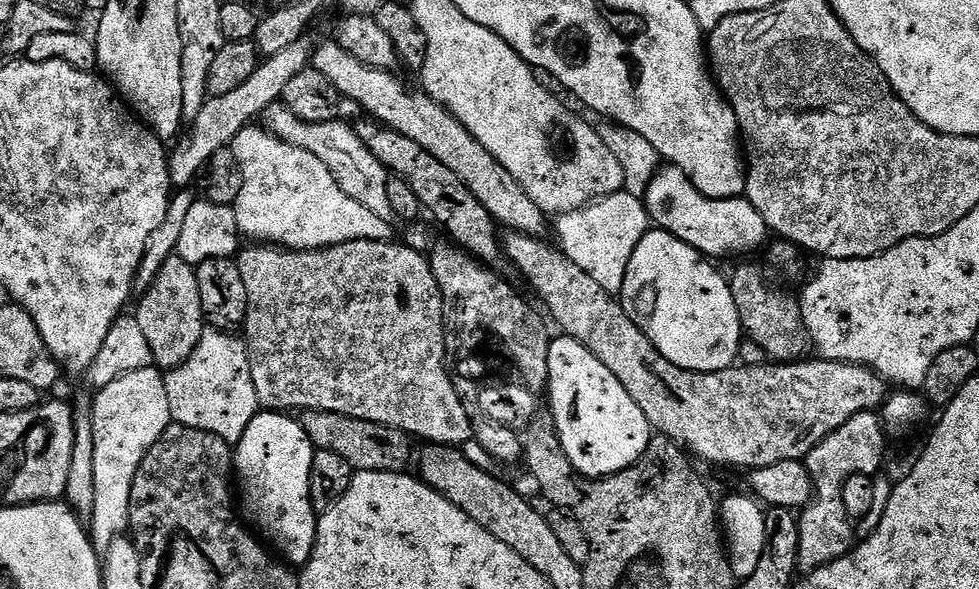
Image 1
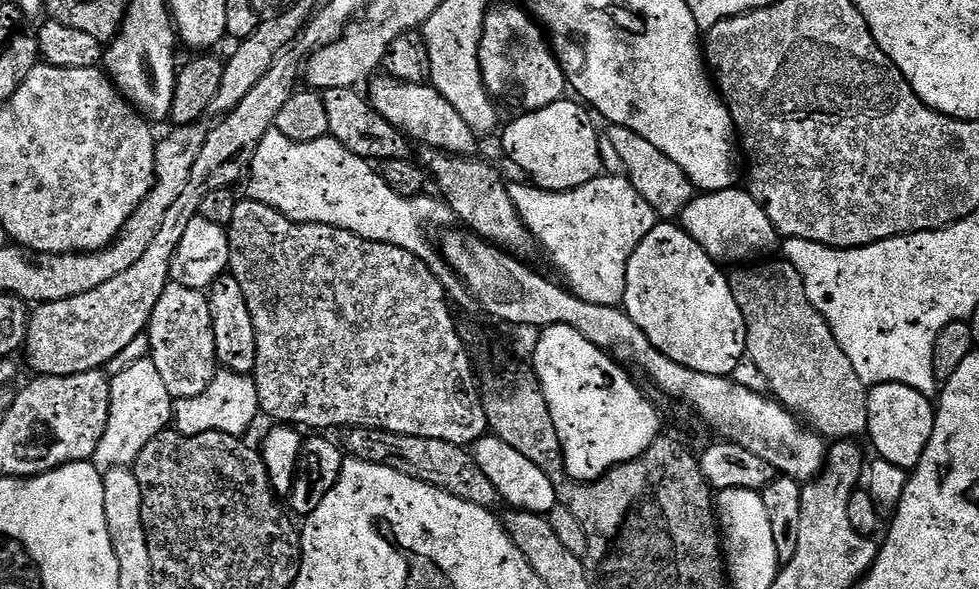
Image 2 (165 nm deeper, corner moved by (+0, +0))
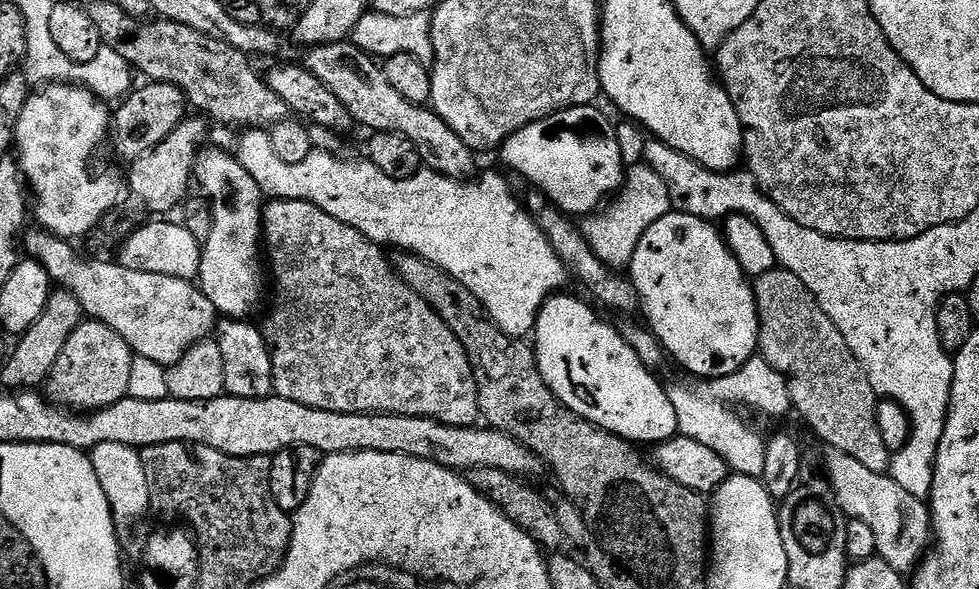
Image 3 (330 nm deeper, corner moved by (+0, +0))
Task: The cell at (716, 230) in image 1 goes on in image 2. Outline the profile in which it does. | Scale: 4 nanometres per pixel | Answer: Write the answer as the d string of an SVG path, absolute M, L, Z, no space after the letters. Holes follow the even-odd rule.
M740 186L693 195L680 213L678 223L721 266L744 266L775 257L782 240L774 222L766 218L766 210L762 210L762 206L758 206L750 193Z

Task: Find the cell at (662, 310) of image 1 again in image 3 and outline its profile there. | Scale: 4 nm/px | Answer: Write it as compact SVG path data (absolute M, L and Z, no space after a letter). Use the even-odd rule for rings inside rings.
M675 210L658 218L658 222L642 234L642 242L638 242L638 250L634 250L630 279L640 299L642 313L648 319L647 327L655 334L665 353L671 359L673 356L686 371L698 376L696 378L734 374L748 359L757 355L760 319L750 277L728 249L723 231L713 221Z

